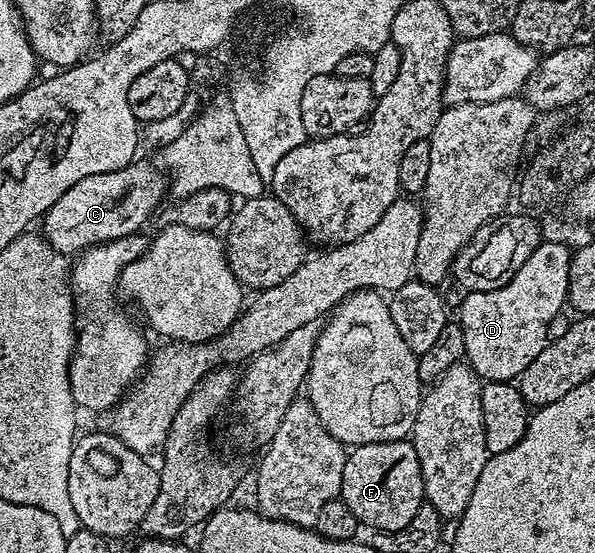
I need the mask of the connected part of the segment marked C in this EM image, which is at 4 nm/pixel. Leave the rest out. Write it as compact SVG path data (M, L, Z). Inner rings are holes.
M139 165L77 180L77 184L65 191L41 219L41 233L47 243L59 254L75 256L88 246L127 240L130 234L137 233L158 208L163 190L165 194L164 175L162 178L153 167Z

